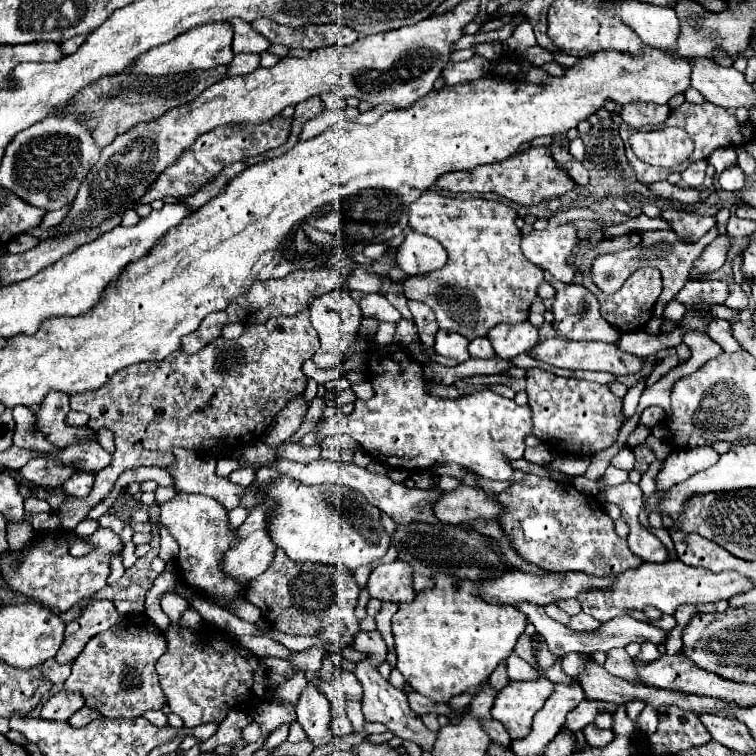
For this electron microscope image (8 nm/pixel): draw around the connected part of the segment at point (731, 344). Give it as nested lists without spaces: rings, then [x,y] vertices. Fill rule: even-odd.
[[[712,320],[706,328],[706,334],[712,338],[712,342],[716,342],[724,352],[738,352],[740,344],[734,342],[732,334],[730,334],[730,322],[728,320]]]

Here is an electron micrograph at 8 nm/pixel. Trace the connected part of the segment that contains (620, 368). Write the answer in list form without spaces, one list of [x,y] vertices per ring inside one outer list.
[[[550,338],[542,344],[534,346],[534,354],[538,360],[550,364],[550,366],[558,366],[558,368],[566,368],[566,370],[592,370],[592,372],[610,372],[614,376],[626,376],[626,374],[636,374],[642,364],[644,358],[622,352],[616,344],[606,344],[606,342],[574,342],[574,340],[562,340],[562,338]]]

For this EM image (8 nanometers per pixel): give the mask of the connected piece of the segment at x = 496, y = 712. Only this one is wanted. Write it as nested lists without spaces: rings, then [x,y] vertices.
[[[548,678],[536,682],[508,682],[508,686],[496,694],[490,714],[504,724],[512,740],[522,740],[530,734],[532,718],[550,698],[552,690],[554,684]]]

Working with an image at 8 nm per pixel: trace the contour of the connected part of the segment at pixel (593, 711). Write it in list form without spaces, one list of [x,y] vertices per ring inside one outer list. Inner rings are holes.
[[[580,702],[568,716],[566,716],[566,722],[564,722],[564,728],[566,730],[572,730],[572,732],[578,732],[582,730],[584,726],[588,726],[598,712],[614,712],[618,704],[602,704],[602,702]]]

